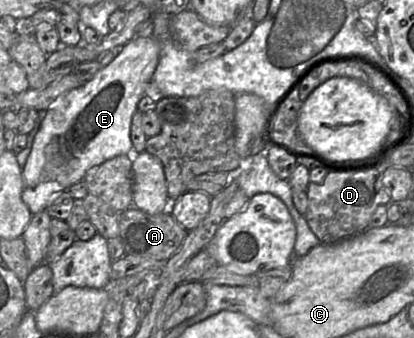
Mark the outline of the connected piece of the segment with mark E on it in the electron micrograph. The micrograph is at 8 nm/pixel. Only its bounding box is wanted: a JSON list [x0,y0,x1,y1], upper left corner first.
[22,37,160,214]

